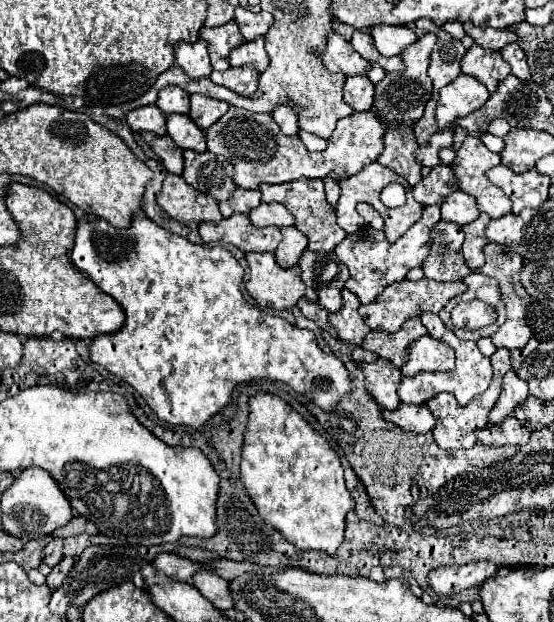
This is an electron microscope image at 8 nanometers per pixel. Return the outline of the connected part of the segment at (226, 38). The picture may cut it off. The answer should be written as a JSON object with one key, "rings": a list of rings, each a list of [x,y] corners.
{"rings":[[[230,21],[222,27],[202,27],[200,29],[200,39],[208,43],[208,53],[212,59],[212,65],[216,71],[226,71],[228,65],[228,53],[230,49],[238,47],[244,43],[244,37],[236,25],[236,21]]]}

